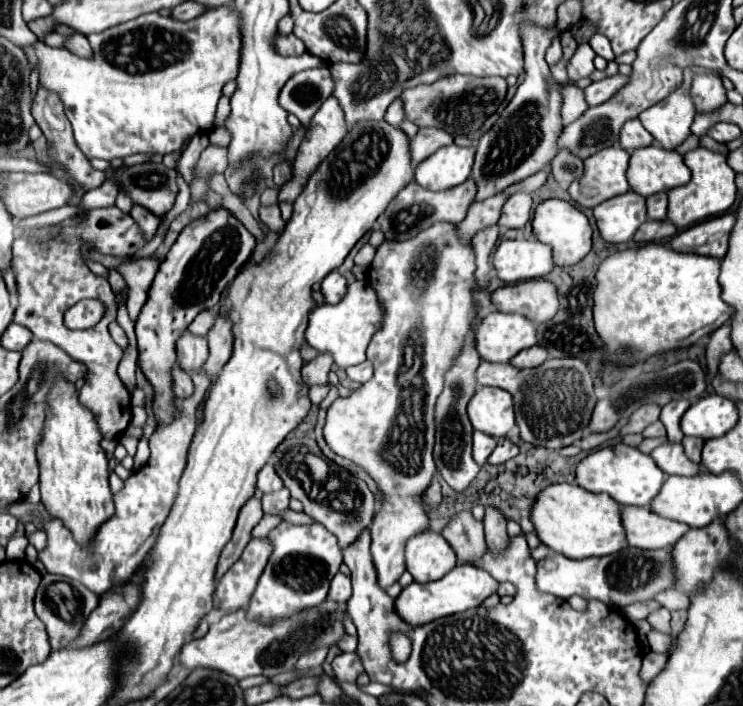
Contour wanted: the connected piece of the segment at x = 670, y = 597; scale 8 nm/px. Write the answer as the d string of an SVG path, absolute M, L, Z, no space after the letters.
M668 588L666 592L658 592L656 596L654 596L654 600L660 604L660 606L664 606L664 608L668 608L670 612L672 610L680 610L680 608L688 608L688 604L690 604L690 600L686 600L684 598L684 594L682 592L676 592L674 588Z

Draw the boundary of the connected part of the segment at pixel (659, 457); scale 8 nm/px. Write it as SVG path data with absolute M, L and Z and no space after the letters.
M666 440L664 444L660 444L658 448L652 450L650 454L654 458L654 462L658 464L660 470L664 470L666 474L684 474L684 476L694 476L698 474L702 468L694 462L690 462L684 454L684 448L680 442L670 442Z

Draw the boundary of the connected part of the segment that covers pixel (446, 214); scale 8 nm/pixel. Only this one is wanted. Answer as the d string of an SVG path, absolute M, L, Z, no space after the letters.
M468 178L464 184L460 184L456 188L448 188L448 190L440 190L440 192L432 192L432 190L422 188L418 182L410 182L390 202L394 206L390 206L378 218L378 226L384 232L386 240L410 240L412 236L416 236L416 232L430 228L434 222L450 222L450 224L462 222L468 212L468 206L474 200L474 194L476 194L476 184L472 178Z

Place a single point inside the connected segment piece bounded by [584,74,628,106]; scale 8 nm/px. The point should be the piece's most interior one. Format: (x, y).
(597, 92)

